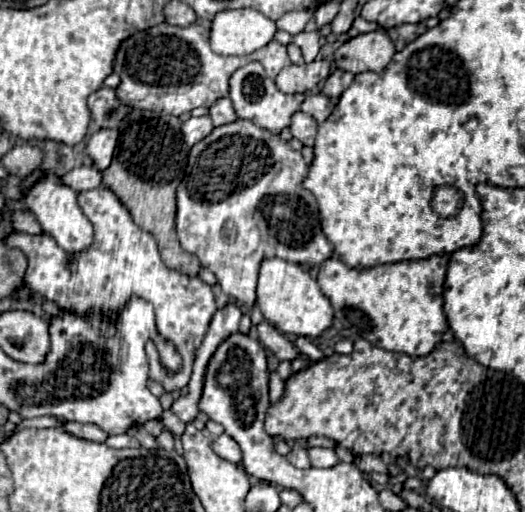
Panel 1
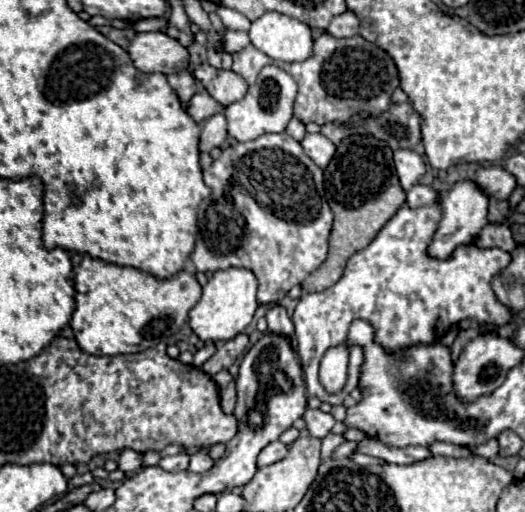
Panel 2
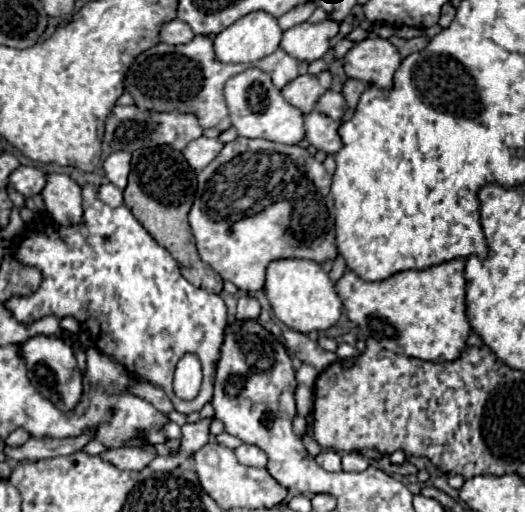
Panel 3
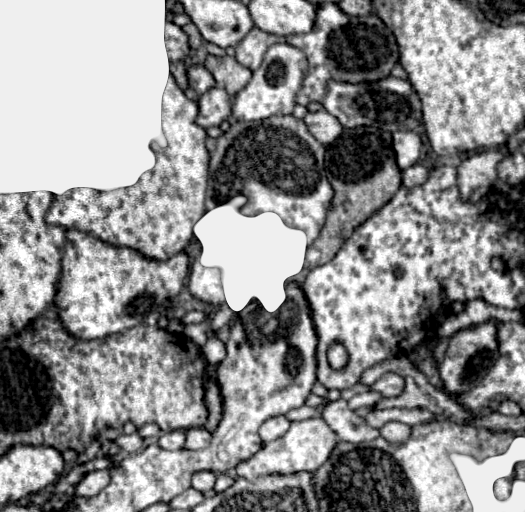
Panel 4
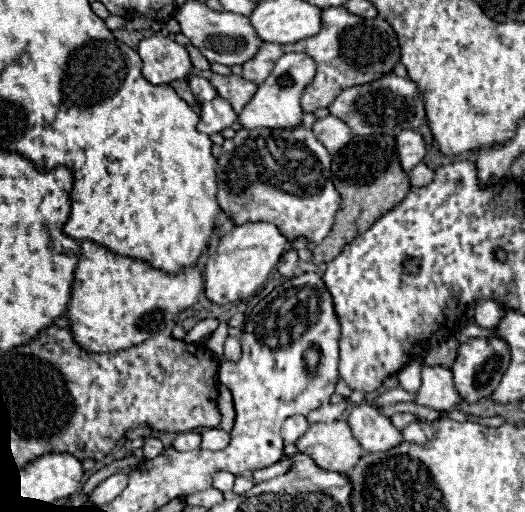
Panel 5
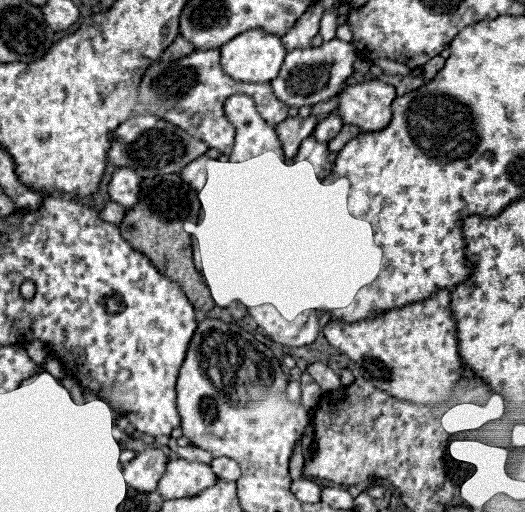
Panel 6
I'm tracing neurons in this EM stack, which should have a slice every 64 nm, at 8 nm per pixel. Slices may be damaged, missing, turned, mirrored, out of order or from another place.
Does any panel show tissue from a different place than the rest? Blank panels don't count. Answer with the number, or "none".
none

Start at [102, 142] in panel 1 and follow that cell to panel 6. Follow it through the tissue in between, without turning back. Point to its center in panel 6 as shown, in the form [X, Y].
[124, 183]

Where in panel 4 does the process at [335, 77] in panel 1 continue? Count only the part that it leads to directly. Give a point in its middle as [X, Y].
[179, 68]

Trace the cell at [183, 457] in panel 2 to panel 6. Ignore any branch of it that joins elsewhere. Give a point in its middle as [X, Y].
[337, 497]

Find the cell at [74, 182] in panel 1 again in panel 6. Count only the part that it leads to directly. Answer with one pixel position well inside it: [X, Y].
[112, 212]

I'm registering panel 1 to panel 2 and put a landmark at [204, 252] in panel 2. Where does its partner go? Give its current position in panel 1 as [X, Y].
[312, 243]

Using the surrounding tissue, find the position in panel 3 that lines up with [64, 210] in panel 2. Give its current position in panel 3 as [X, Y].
[464, 216]

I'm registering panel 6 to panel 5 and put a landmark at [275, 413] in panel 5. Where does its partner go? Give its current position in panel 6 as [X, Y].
[245, 458]

